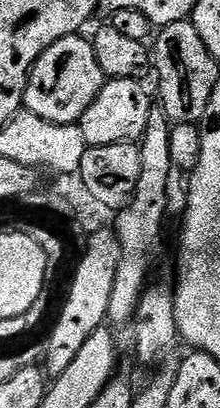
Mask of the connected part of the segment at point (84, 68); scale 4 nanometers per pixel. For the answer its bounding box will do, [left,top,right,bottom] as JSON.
[25,34,107,125]

